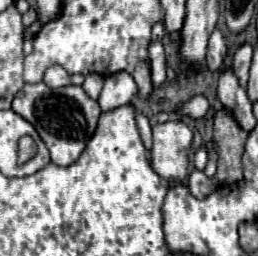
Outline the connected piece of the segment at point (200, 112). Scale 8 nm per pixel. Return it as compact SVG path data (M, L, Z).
M199 95L192 97L180 108L182 114L189 115L194 119L201 119L209 109L209 102L205 96Z

